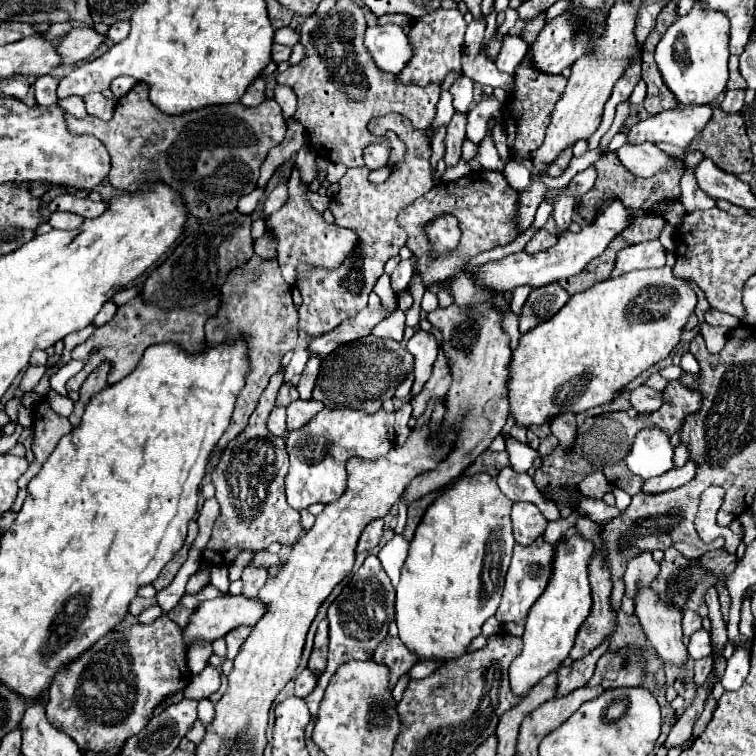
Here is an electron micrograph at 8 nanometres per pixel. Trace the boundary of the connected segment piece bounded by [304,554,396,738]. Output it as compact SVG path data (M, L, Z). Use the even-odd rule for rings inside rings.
M370 554L364 564L352 574L350 582L342 588L340 596L330 604L328 608L328 622L330 622L330 652L328 652L328 666L326 672L320 676L318 686L312 694L308 694L304 700L310 708L311 719L305 730L305 737L311 738L318 714L318 704L324 696L324 690L336 672L338 666L350 662L350 660L370 660L376 652L378 644L388 636L388 626L394 620L394 588L390 584L388 574L382 570L380 560Z

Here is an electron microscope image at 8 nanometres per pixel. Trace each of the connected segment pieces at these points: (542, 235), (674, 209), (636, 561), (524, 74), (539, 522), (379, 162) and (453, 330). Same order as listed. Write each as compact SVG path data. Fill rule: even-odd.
M540 228L540 230L536 230L536 234L530 238L530 242L526 244L526 252L528 254L536 254L536 252L540 252L540 250L548 250L548 248L552 248L554 244L556 244L556 234L550 234L550 232L546 232L544 228Z
M674 200L674 202L662 202L658 208L658 214L660 216L664 216L672 226L680 226L680 222L682 222L682 216L684 216L684 206L678 202L678 200Z
M640 552L636 558L632 558L628 562L628 570L624 574L624 582L626 582L626 596L634 598L636 594L636 584L648 586L656 574L660 572L658 562L654 562L652 552Z
M520 64L516 68L516 92L512 98L504 104L504 126L508 134L508 146L510 152L516 154L516 158L530 158L532 152L544 142L544 134L554 110L554 104L558 102L560 94L564 92L566 78L564 76L550 76L544 72L534 70L530 64Z
M528 502L514 504L510 518L512 518L514 538L522 546L528 546L540 534L544 534L546 524L548 524L548 520L542 516L542 512L534 504L528 504Z
M388 142L370 144L370 146L364 150L364 160L366 160L366 166L368 166L370 170L376 170L376 168L386 166L386 160L388 160Z
M486 302L474 304L468 310L464 306L452 304L448 308L436 308L434 312L428 312L426 320L442 332L440 348L448 358L448 368L452 372L452 384L446 392L444 426L454 430L458 440L452 452L432 472L420 474L408 484L404 490L408 504L450 484L456 476L460 476L500 434L508 416L506 382L510 374L508 368L512 350L510 336L502 328L502 312Z

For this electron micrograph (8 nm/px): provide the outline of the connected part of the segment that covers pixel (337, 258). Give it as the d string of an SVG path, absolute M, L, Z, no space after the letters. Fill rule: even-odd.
M292 168L290 180L290 196L288 202L276 212L270 214L266 218L266 232L276 240L276 250L278 250L278 264L282 270L282 278L290 284L296 286L296 266L300 262L312 264L312 266L322 266L322 268L338 268L342 264L344 258L350 256L350 252L356 248L358 244L358 236L352 230L344 230L344 228L336 228L334 224L324 222L322 214L318 214L310 202L306 200L306 190L304 190L304 182L298 176L298 168Z

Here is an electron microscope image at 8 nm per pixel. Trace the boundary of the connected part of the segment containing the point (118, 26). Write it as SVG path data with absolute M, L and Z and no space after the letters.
M116 22L116 24L112 24L107 35L115 43L119 43L128 36L128 30L130 30L130 22Z

